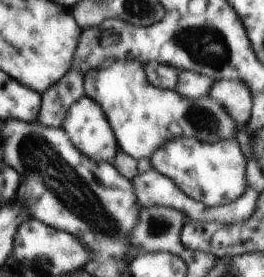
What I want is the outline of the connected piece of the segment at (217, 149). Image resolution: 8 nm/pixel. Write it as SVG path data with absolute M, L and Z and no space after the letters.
M176 138L158 148L149 159L152 169L169 177L188 197L209 208L236 201L246 189L247 158L236 139L206 143L194 138Z

